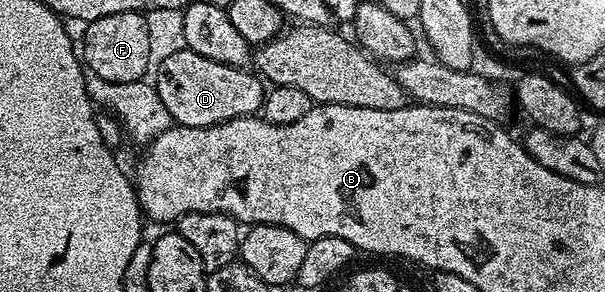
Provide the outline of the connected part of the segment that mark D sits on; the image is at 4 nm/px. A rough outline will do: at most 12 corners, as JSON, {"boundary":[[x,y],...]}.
{"boundary":[[180,49],[159,97],[176,125],[208,128],[262,109],[252,69]]}

